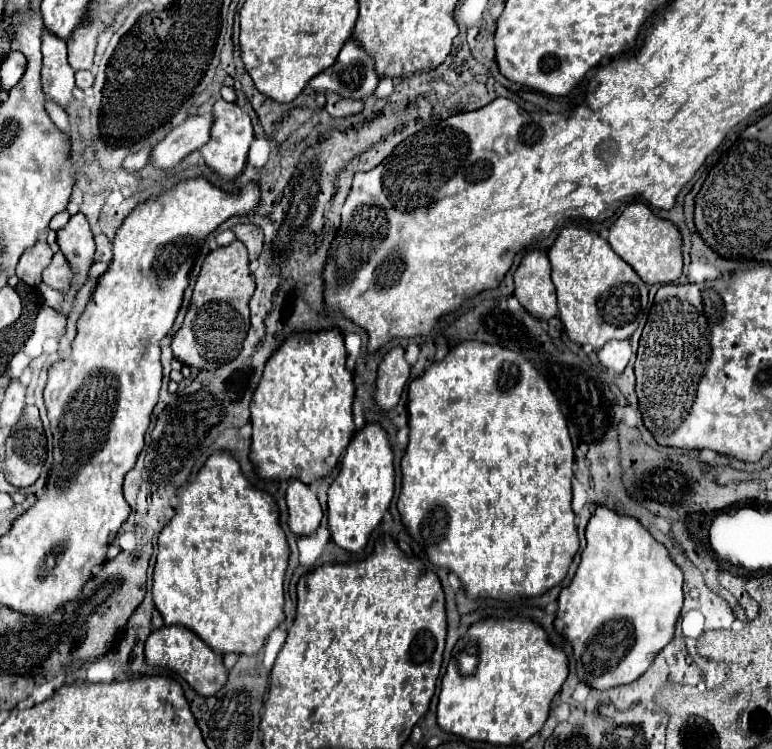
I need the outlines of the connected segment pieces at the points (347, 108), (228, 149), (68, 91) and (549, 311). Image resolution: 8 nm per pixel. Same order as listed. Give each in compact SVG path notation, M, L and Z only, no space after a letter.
M325 93L325 95L327 95L325 109L329 111L331 117L347 117L347 115L355 115L363 109L361 99L345 99L337 93Z
M219 99L213 105L213 113L215 113L215 121L213 121L213 129L211 129L211 139L199 151L205 159L205 163L219 177L233 179L243 171L243 167L247 163L247 151L249 151L249 145L253 141L253 125L251 125L249 115L237 103L227 103L227 101Z
M45 31L41 53L43 53L41 69L43 91L61 109L67 109L69 103L73 101L75 89L75 71L67 63L67 43L59 41L59 37L53 37L53 33Z
M531 251L515 271L515 297L537 319L557 315L555 287L551 283L551 265L545 251Z

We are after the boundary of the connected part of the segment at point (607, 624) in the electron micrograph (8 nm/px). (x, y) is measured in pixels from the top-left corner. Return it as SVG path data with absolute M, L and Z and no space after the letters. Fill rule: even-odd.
M607 505L595 507L585 537L587 547L581 553L579 569L569 587L559 595L555 623L573 645L579 679L599 691L605 691L641 677L651 667L657 653L673 641L675 625L683 607L683 571L671 559L667 547L655 541L639 519L619 515Z

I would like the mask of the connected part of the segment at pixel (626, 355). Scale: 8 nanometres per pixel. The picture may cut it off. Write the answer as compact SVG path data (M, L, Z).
M625 339L625 341L609 341L609 345L605 345L601 351L599 351L599 361L601 365L613 369L615 373L621 373L627 363L631 359L631 343Z

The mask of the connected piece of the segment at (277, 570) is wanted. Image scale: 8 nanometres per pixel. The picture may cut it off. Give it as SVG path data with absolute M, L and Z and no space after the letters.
M215 451L197 477L177 491L175 517L159 533L153 573L155 607L161 611L165 625L185 625L219 653L255 655L269 633L285 619L283 577L287 559L289 545L279 525L277 501L247 481L231 453Z

